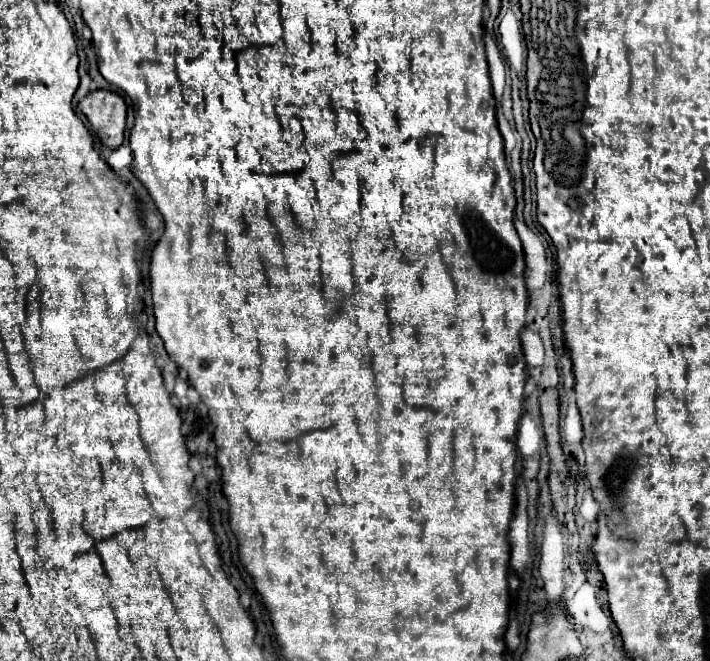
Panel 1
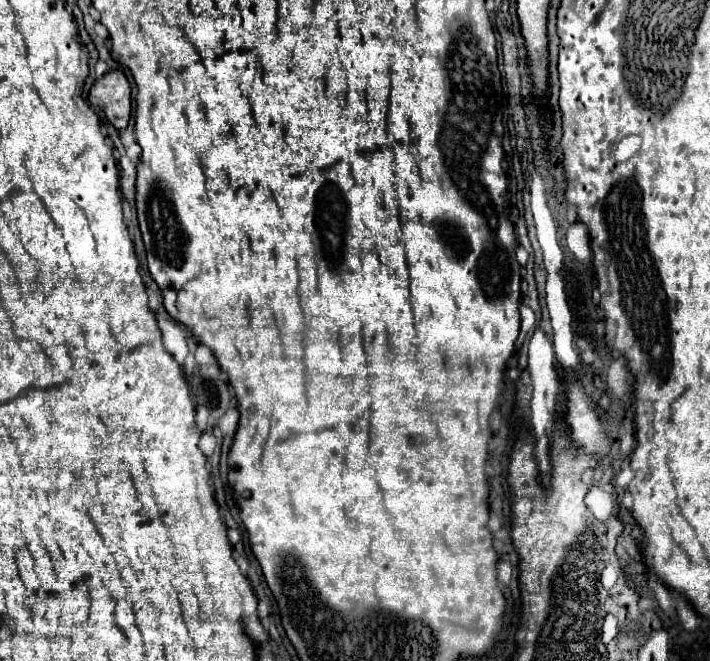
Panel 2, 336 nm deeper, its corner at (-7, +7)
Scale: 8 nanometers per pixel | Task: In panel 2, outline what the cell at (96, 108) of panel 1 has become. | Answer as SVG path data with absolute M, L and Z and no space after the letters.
M111 70L89 90L91 106L105 112L107 120L123 132L131 118L131 86L121 70Z

